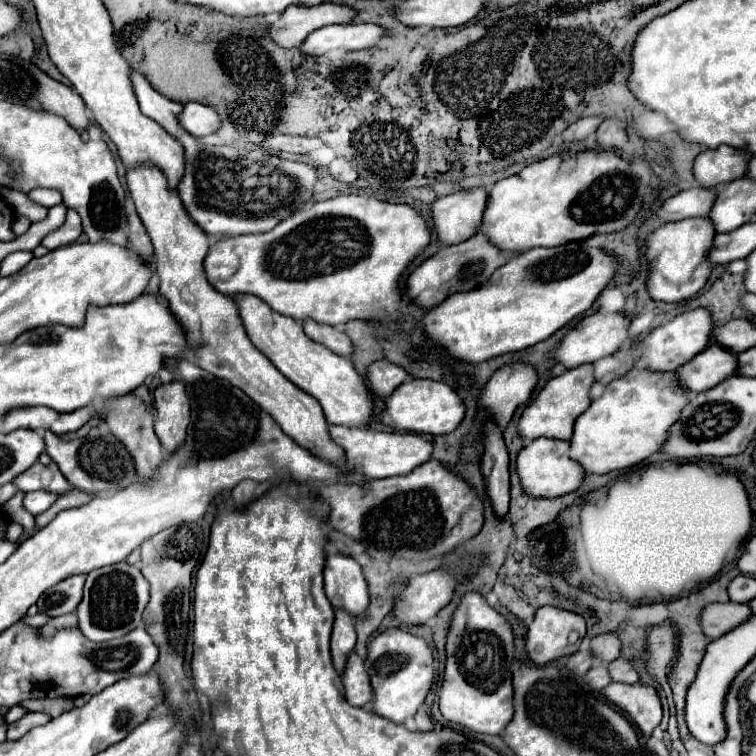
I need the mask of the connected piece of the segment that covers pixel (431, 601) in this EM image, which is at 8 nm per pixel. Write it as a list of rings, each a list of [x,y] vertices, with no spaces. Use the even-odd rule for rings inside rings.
[[[443,569],[413,577],[403,589],[403,593],[395,599],[395,619],[405,629],[425,625],[451,601],[455,585],[455,575]]]

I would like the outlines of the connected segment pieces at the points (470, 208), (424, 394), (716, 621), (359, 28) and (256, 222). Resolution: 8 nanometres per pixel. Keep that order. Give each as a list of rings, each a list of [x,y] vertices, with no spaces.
[[[477,187],[433,201],[431,219],[441,245],[457,245],[475,235],[483,217],[487,193],[489,189]]]
[[[411,379],[401,383],[393,391],[389,401],[385,401],[385,409],[381,411],[381,423],[393,427],[395,431],[443,435],[443,433],[451,433],[461,423],[463,415],[465,415],[463,401],[447,383],[431,381],[431,379]]]
[[[709,603],[699,615],[699,623],[707,639],[717,639],[751,615],[751,609],[741,603]]]
[[[351,23],[351,25],[327,25],[323,29],[313,31],[297,49],[301,55],[325,55],[333,49],[369,49],[381,37],[385,37],[385,29],[373,23]]]
[[[133,71],[129,73],[131,83],[133,83],[133,91],[135,97],[139,101],[141,111],[155,119],[159,125],[163,125],[173,137],[177,137],[183,147],[185,147],[185,157],[187,157],[187,165],[185,165],[185,177],[179,183],[179,197],[187,209],[187,213],[193,217],[193,221],[209,235],[243,235],[243,233],[263,233],[269,231],[271,227],[275,227],[279,221],[283,221],[287,215],[291,215],[297,205],[311,201],[313,195],[313,185],[319,179],[319,171],[313,169],[311,165],[305,163],[293,163],[293,161],[285,161],[279,157],[269,155],[265,149],[253,149],[243,153],[237,153],[233,147],[197,147],[195,139],[179,129],[179,121],[177,121],[177,113],[179,109],[183,109],[181,103],[171,101],[167,97],[163,97],[161,93],[157,93],[151,83],[145,79],[143,73]]]

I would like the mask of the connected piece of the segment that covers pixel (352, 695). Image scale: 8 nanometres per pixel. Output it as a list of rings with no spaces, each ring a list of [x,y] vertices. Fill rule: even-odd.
[[[351,653],[345,663],[345,671],[341,675],[343,687],[345,687],[345,699],[355,705],[355,707],[365,707],[373,693],[371,693],[371,683],[363,665],[363,659],[357,653]]]

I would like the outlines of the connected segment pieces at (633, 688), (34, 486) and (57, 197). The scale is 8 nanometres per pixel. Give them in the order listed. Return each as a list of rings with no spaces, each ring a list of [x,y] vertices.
[[[609,683],[601,689],[601,695],[625,711],[645,737],[649,737],[661,723],[661,701],[651,685]]]
[[[53,461],[49,465],[35,463],[31,469],[21,473],[19,477],[15,477],[13,483],[23,493],[43,489],[43,491],[51,491],[51,493],[59,493],[61,495],[61,493],[65,493],[71,487],[67,483],[67,479],[63,477],[63,473],[59,471],[59,467]]]
[[[43,187],[33,189],[33,193],[29,193],[29,197],[35,203],[45,205],[45,207],[53,207],[53,205],[59,205],[63,201],[63,197],[61,197],[61,193],[57,189],[43,189]]]

